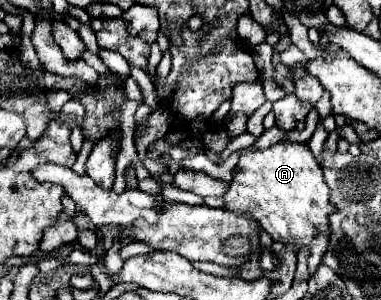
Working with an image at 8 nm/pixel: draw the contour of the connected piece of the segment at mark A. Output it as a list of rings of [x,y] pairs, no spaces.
[[[279,142],[267,150],[243,150],[237,164],[241,170],[233,174],[229,190],[225,192],[225,210],[251,214],[273,241],[293,244],[295,252],[309,248],[309,274],[315,276],[323,264],[329,248],[329,216],[335,206],[329,200],[329,186],[325,184],[323,170],[313,158],[307,144]]]

